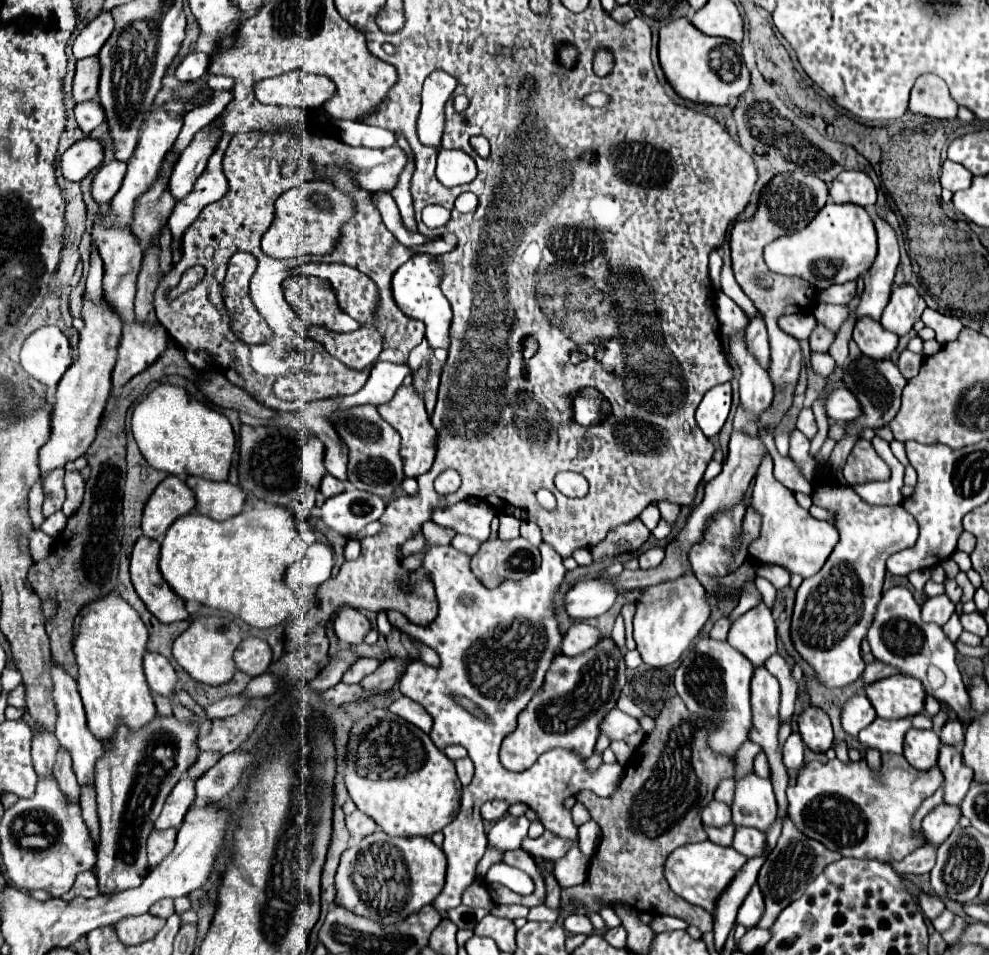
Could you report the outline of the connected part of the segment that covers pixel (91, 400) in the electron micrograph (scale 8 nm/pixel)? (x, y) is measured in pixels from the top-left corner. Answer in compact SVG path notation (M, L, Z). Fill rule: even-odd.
M83 296L81 320L85 326L79 330L79 356L57 386L51 414L51 438L39 452L39 468L43 474L53 468L63 468L69 460L87 452L89 444L95 440L99 418L111 394L111 372L115 366L115 348L119 346L123 322L107 300L91 302L87 296Z

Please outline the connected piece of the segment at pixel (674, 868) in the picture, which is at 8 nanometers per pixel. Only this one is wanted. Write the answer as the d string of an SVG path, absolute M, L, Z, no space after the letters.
M699 842L699 844L689 844L681 846L675 852L669 854L665 862L665 878L669 886L677 892L677 896L685 898L687 902L701 906L707 910L711 916L715 916L715 904L719 896L725 892L729 882L735 878L735 874L741 870L741 866L747 862L745 856L739 856L735 848L723 848L713 842Z

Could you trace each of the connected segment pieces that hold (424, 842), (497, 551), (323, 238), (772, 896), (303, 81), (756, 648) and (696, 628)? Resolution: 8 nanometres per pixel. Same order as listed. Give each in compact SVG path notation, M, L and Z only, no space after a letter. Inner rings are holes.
M375 832L367 838L363 838L357 846L347 848L341 854L341 864L335 874L335 904L343 906L345 910L353 912L355 916L369 918L379 924L397 924L403 922L409 914L419 912L423 906L433 904L435 896L443 890L443 880L447 872L447 860L439 846L435 846L429 838L391 838L385 832Z
M499 538L485 540L471 558L471 572L487 588L495 588L505 580L521 580L541 564L541 554L525 538L503 542Z
M329 180L307 182L279 196L279 200L275 202L275 220L271 228L265 232L261 248L271 258L290 258L285 259L285 270L293 269L295 256L331 252L331 246L335 246L335 240L339 238L339 224L343 224L343 220L349 220L351 216L353 216L353 200L347 194L335 190L335 186ZM315 194L323 196L329 202L331 210L319 208L317 202L313 200Z
M785 814L783 832L779 836L779 842L767 856L767 860L759 872L759 878L757 878L757 884L761 886L761 892L765 896L765 914L759 922L759 928L769 928L777 920L779 912L783 908L787 908L787 904L797 900L805 892L809 882L815 880L815 876L819 876L827 864L837 862L839 858L841 858L839 852L833 852L827 846L823 846L821 842L811 840L803 832L799 832L797 826L791 822L789 814Z
M299 70L261 80L255 86L255 96L263 104L299 106L305 110L321 108L333 94L335 82L331 78L305 74Z
M761 602L743 616L739 616L729 630L727 642L751 660L753 666L765 664L769 656L777 652L775 620L771 610Z
M693 574L645 588L641 600L637 602L637 612L633 618L633 638L643 662L655 668L677 662L681 654L691 646L691 642L699 636L707 618L709 602L705 596L705 588Z

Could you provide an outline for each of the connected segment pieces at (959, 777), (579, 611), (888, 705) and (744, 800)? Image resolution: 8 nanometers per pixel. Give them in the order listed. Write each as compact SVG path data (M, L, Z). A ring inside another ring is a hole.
M943 744L939 748L937 766L945 776L943 802L951 804L951 806L959 806L963 796L967 794L971 782L973 782L973 772L963 764L961 750L959 748L947 748Z
M605 580L577 582L565 596L565 612L571 620L589 620L605 614L615 602L617 592Z
M905 674L881 678L865 686L865 694L879 718L897 720L897 718L911 718L917 712L923 712L925 700L923 686L915 678Z
M757 774L745 776L737 782L731 810L733 824L767 832L777 820L777 802L771 782L759 778Z

